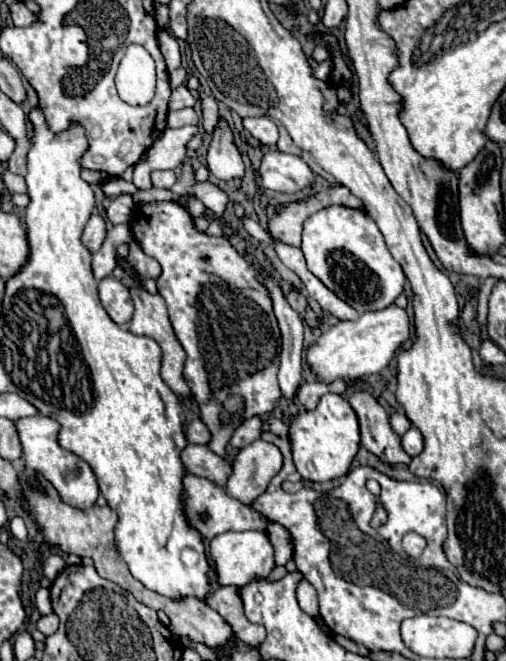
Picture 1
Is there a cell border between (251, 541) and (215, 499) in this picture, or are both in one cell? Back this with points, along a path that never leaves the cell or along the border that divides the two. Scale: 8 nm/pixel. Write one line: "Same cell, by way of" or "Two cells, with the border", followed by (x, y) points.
Two cells, with the border (209, 541), (212, 540), (212, 538), (218, 536), (218, 534), (223, 534), (227, 531), (255, 530), (267, 533)

